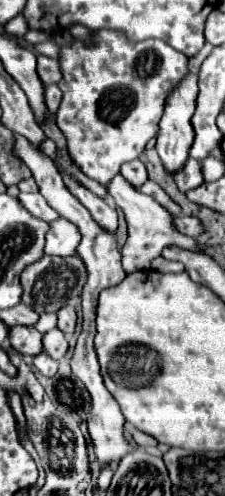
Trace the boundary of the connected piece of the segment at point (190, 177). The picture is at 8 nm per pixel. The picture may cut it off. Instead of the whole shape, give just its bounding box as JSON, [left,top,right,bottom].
[174,159,204,193]

